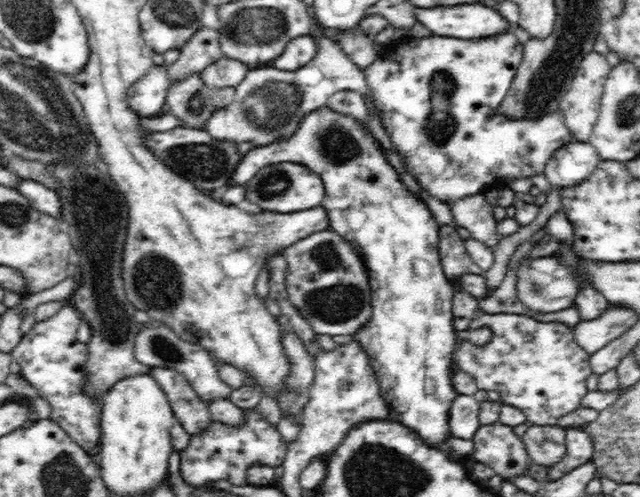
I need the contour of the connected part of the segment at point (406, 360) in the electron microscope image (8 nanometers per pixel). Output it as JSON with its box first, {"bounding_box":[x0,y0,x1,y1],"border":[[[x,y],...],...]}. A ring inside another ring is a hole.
{"bounding_box":[228,106,458,455],"border":[[[323,106],[323,108],[319,108],[319,110],[313,110],[313,112],[307,112],[307,116],[303,116],[303,120],[299,120],[299,124],[297,124],[297,125],[296,125],[296,126],[295,126],[295,127],[293,127],[293,128],[292,128],[292,129],[294,129],[294,128],[295,128],[295,134],[293,134],[293,136],[291,136],[291,138],[289,138],[289,136],[287,136],[287,138],[283,138],[283,140],[277,140],[277,141],[276,141],[276,142],[273,142],[273,144],[267,144],[267,146],[257,146],[257,147],[253,147],[253,148],[252,148],[252,149],[250,149],[250,150],[249,150],[249,151],[248,151],[248,152],[247,152],[247,153],[246,153],[246,155],[245,155],[245,156],[242,156],[242,159],[241,159],[241,160],[240,160],[240,161],[239,161],[239,162],[238,162],[238,165],[237,165],[237,166],[236,166],[236,169],[235,169],[235,172],[232,172],[232,177],[231,177],[231,180],[230,180],[230,183],[229,183],[229,184],[228,184],[228,186],[237,186],[237,184],[242,184],[242,185],[245,185],[245,184],[246,184],[246,183],[248,183],[248,182],[249,182],[249,180],[251,180],[251,178],[253,178],[253,176],[255,176],[255,174],[257,174],[257,172],[259,172],[259,170],[261,170],[261,168],[263,168],[263,167],[266,167],[266,166],[267,166],[267,165],[269,165],[269,164],[271,164],[271,165],[272,165],[272,164],[277,164],[277,163],[280,163],[280,162],[290,162],[290,163],[299,163],[299,164],[302,164],[302,165],[305,165],[305,166],[307,166],[307,167],[309,167],[309,168],[310,168],[310,169],[311,169],[311,170],[312,170],[312,171],[313,171],[313,172],[316,172],[316,173],[317,173],[317,174],[318,174],[318,175],[319,175],[319,176],[320,176],[320,177],[321,177],[321,180],[322,180],[322,181],[323,181],[323,182],[324,182],[324,186],[325,186],[325,196],[324,196],[324,198],[323,198],[323,201],[322,201],[322,205],[321,205],[321,206],[322,206],[322,208],[323,208],[323,209],[325,209],[325,211],[326,211],[326,213],[327,213],[327,216],[328,216],[328,219],[329,219],[329,229],[331,229],[331,230],[332,230],[332,231],[333,231],[333,232],[336,232],[336,233],[337,233],[337,234],[339,234],[339,236],[342,236],[342,237],[343,237],[343,238],[344,238],[344,239],[345,239],[345,240],[346,240],[346,241],[347,241],[347,242],[349,242],[349,244],[353,244],[353,245],[354,245],[354,249],[355,249],[355,250],[356,250],[356,251],[357,251],[357,252],[358,252],[358,253],[359,253],[359,254],[360,254],[360,255],[361,255],[361,256],[362,256],[362,259],[363,259],[363,262],[364,262],[364,263],[365,263],[365,268],[366,268],[366,269],[367,269],[367,272],[368,272],[368,275],[369,275],[369,284],[370,284],[370,289],[371,289],[371,306],[372,306],[372,315],[371,315],[371,318],[370,318],[370,320],[369,320],[369,322],[368,322],[368,323],[367,323],[367,324],[365,324],[365,326],[362,326],[362,327],[361,327],[361,328],[360,328],[360,329],[359,329],[359,330],[358,330],[358,331],[357,331],[357,332],[356,332],[356,333],[355,333],[355,334],[354,334],[354,335],[352,335],[352,338],[353,338],[353,339],[354,339],[354,340],[355,340],[355,341],[357,341],[357,342],[359,342],[359,343],[360,343],[360,347],[361,347],[361,348],[362,348],[362,349],[363,349],[363,350],[364,350],[364,351],[365,351],[365,352],[366,352],[366,353],[367,353],[367,356],[368,356],[368,357],[369,357],[369,360],[370,360],[370,363],[371,363],[371,366],[372,366],[372,369],[373,369],[373,372],[374,372],[374,375],[375,375],[375,376],[376,376],[376,379],[377,379],[377,382],[378,382],[378,383],[379,383],[379,390],[380,390],[380,393],[381,393],[381,394],[382,394],[382,397],[383,397],[383,399],[385,399],[385,403],[387,403],[387,405],[389,405],[389,411],[391,411],[391,414],[392,414],[392,415],[391,415],[391,416],[390,416],[390,418],[389,418],[389,419],[388,419],[388,420],[389,420],[389,421],[391,421],[391,422],[395,422],[395,423],[399,423],[399,424],[402,424],[402,426],[405,426],[405,427],[406,427],[406,428],[409,428],[409,429],[411,429],[411,430],[413,430],[413,431],[414,431],[414,432],[415,432],[415,433],[416,433],[416,434],[417,434],[417,435],[418,435],[418,436],[419,436],[419,439],[421,439],[421,441],[423,441],[423,443],[425,443],[425,444],[427,444],[427,445],[431,445],[431,447],[435,447],[435,449],[441,449],[441,450],[444,450],[444,452],[446,452],[446,453],[447,453],[447,454],[449,454],[449,455],[451,455],[451,453],[449,453],[449,452],[447,452],[447,451],[445,451],[445,449],[442,449],[442,445],[443,445],[443,444],[444,444],[444,443],[445,443],[445,442],[446,442],[446,441],[447,441],[447,440],[448,440],[448,439],[449,439],[449,438],[450,438],[450,437],[451,437],[451,436],[452,436],[452,433],[451,433],[451,430],[450,430],[450,427],[449,427],[449,412],[450,412],[450,411],[451,411],[451,405],[453,405],[453,402],[454,402],[454,401],[455,401],[455,398],[457,398],[457,395],[458,395],[458,393],[457,393],[457,391],[456,391],[456,390],[455,390],[455,388],[454,388],[454,387],[453,387],[453,383],[452,383],[452,381],[451,381],[451,364],[453,364],[453,360],[454,360],[454,351],[455,351],[455,347],[456,347],[456,345],[457,345],[457,338],[456,338],[456,335],[455,335],[455,330],[454,330],[454,327],[453,327],[453,319],[454,319],[454,315],[453,315],[453,312],[452,312],[452,298],[453,298],[453,295],[454,295],[454,287],[453,287],[453,286],[452,286],[452,284],[451,284],[451,283],[450,283],[450,282],[449,282],[449,281],[448,281],[448,280],[447,280],[447,277],[446,277],[446,276],[445,276],[445,273],[444,273],[444,270],[443,270],[443,267],[442,267],[442,264],[441,264],[441,261],[440,261],[440,254],[439,254],[439,251],[438,251],[438,244],[439,244],[439,228],[440,228],[440,227],[439,227],[439,225],[438,225],[438,224],[437,224],[437,221],[435,221],[435,218],[434,218],[434,217],[433,217],[433,215],[431,215],[431,211],[429,211],[429,208],[428,208],[428,206],[427,206],[427,205],[426,205],[426,204],[425,204],[425,202],[423,202],[423,200],[422,200],[422,199],[421,199],[421,198],[420,198],[420,196],[415,196],[415,195],[413,195],[413,193],[412,193],[412,192],[409,192],[409,189],[408,189],[408,188],[407,188],[407,187],[406,187],[406,185],[405,185],[405,184],[404,184],[404,182],[403,182],[403,181],[402,181],[402,179],[401,179],[401,178],[400,178],[400,176],[398,176],[398,173],[397,173],[397,172],[396,172],[396,169],[395,169],[395,168],[394,168],[394,166],[391,166],[391,165],[390,165],[390,164],[389,164],[389,163],[388,163],[388,162],[387,162],[387,159],[386,159],[386,156],[385,156],[385,155],[384,155],[384,152],[383,152],[383,151],[382,151],[382,150],[383,150],[383,148],[382,148],[382,147],[381,147],[381,146],[380,146],[380,144],[379,144],[379,143],[378,143],[378,142],[377,142],[377,141],[376,141],[376,140],[375,140],[375,138],[373,138],[373,136],[372,136],[372,135],[371,135],[371,132],[370,132],[370,131],[369,131],[369,129],[368,129],[368,128],[367,128],[367,126],[366,126],[366,124],[359,124],[359,123],[358,123],[358,122],[357,122],[357,121],[356,121],[356,120],[354,120],[354,118],[351,118],[351,117],[350,117],[350,116],[349,116],[349,115],[348,115],[348,114],[341,114],[341,113],[340,113],[340,112],[335,112],[335,111],[334,111],[334,110],[331,110],[331,109],[330,109],[330,108],[329,108],[329,107],[328,107],[328,106]]]}

